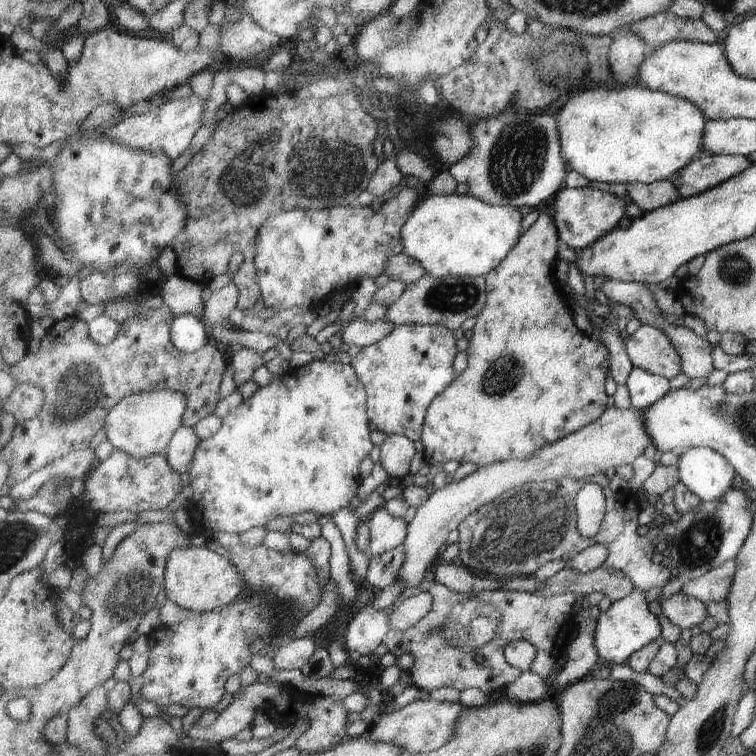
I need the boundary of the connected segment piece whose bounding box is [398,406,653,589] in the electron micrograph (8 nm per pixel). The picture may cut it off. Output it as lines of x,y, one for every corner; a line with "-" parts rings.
613,406
608,408
601,418
588,424
580,431
570,434
563,438
563,440
555,442
555,444
543,446
543,448
541,448
537,454
533,454
529,460
507,460
479,467
473,474
464,479
454,482
445,488
436,489
434,493
430,495
429,500
417,509
417,516
413,519
413,522
408,524
408,535
405,542
403,542
405,564
401,566
398,584
402,583
402,586
406,589
415,588
425,581
427,570
432,570
436,561
440,558
439,552
441,552
443,544
447,542
447,534
451,534
451,530
455,530
455,528
458,529
465,518
470,514
476,513
481,506
497,500
497,498
505,494
508,490
534,482
557,482
557,480
561,480
561,478
581,480
607,472
607,470
615,470
615,468
619,468
619,466
632,466
637,458
645,454
645,450
653,444
651,436
647,434
643,416
645,416
645,412
633,406
627,410
621,410

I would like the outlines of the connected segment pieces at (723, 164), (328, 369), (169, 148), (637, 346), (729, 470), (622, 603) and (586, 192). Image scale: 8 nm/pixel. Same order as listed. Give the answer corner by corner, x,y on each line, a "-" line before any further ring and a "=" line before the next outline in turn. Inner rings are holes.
701,154
684,169
677,170
677,173
670,177
670,183
681,199
687,198
737,176
750,163
744,156
=
324,359
322,361
314,360
302,367
296,368
292,374
285,374
283,380
274,380
266,387
262,387
255,396
252,396
249,400
243,400
239,406
231,410
223,418
223,426
213,438
200,442
188,472
189,486
193,489
191,499
195,502
195,510
199,510
199,512
191,512
193,518
201,524
204,531
241,534
247,532
247,530
251,530
251,528
265,526
267,522
271,522
274,518
292,517
302,512
317,512
321,516
330,516
330,521
333,524
337,524
337,528
341,530
345,546
349,547
349,554
351,554
351,560
353,560
353,563
351,563
351,572
368,572
370,559
368,556
358,553
357,528
355,528
358,519
354,518
355,508
349,506
351,498
357,496
357,488
361,486
362,476
360,475
360,466
363,464
363,460
370,458
371,450
375,448
371,428
369,428
370,420
367,409
367,390
357,376
357,372
352,364
326,362
=
192,93
188,98
170,99
166,104
158,105
148,112
138,113
134,116
123,118
121,122
105,130
105,136
116,140
119,144
127,144
135,150
145,150
151,154
167,154
171,162
187,152
191,146
193,136
205,122
207,100
=
641,324
631,336
625,337
625,342
635,367
667,380
679,374
680,355
664,331
=
689,447
678,453
677,472
687,490
700,500
719,500
731,488
734,468
717,451
=
634,589
627,598
614,602
607,612
601,613
595,634
595,646
597,646
601,664
625,665
633,654
645,646
649,646
655,638
660,636
659,622
653,612
649,610
645,593
643,590
=
591,187
578,189
563,188
551,201
555,214
553,215
562,245
569,246
578,252
583,248
593,246
605,234
609,234
620,226
621,218
625,218
627,203
617,196

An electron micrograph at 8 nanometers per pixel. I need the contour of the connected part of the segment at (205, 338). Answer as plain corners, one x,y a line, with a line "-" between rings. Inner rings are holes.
181,314
172,324
172,341
179,350
193,354
212,341
204,321
193,314

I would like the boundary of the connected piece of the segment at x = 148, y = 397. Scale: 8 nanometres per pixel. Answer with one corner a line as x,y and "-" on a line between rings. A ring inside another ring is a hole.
154,390
124,398
108,414
104,432
114,449
122,450
133,458
144,459
168,449
177,430
183,425
187,411
187,396
182,392

